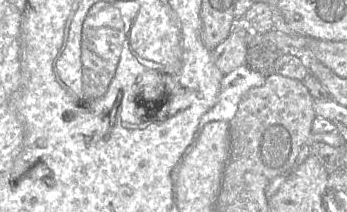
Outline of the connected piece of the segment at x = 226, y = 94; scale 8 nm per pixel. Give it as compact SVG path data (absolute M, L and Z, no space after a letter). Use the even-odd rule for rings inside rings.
M246 64L224 75L221 81L218 102L201 117L193 141L186 149L184 156L189 154L195 147L202 129L207 123L212 121L229 122L236 114L238 105L247 91L253 87L262 86L265 81L265 76L253 71Z

